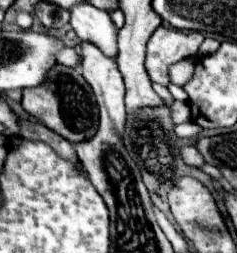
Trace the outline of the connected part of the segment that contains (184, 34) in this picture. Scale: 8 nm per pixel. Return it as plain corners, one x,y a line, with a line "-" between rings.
160,25
154,35
148,39
146,53
146,71
152,81
168,85
168,67
194,57
202,45
204,35
200,31
185,31

